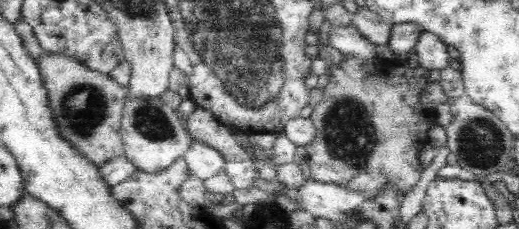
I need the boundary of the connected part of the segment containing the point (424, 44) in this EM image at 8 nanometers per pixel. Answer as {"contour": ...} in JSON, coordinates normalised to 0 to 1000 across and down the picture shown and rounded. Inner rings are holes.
{"contour":[[[813,140],[802,175],[796,227],[805,258],[807,293],[834,306],[850,306],[863,288],[867,258],[859,197],[836,148]]]}

